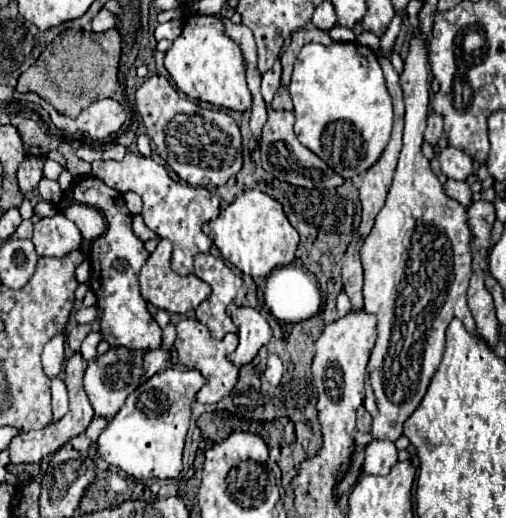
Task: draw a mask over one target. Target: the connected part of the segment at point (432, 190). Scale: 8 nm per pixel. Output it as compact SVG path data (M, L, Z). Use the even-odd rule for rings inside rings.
M416 27L410 39L408 57L404 61L404 71L400 75L400 85L406 103L404 121L404 147L400 151L398 167L394 171L392 187L388 191L386 205L376 215L372 233L366 237L360 255L364 265L364 311L376 315L378 319L378 339L372 349L368 363L368 393L364 399L366 411L372 415L372 439L398 441L402 435L404 421L418 407L424 397L428 383L442 359L446 327L452 317L464 321L468 331L476 331L472 313L466 303L466 289L472 275L472 255L470 255L470 231L466 223L466 207L450 199L430 169L430 161L422 153L424 129L430 105L430 79L428 79L428 47L422 31Z

